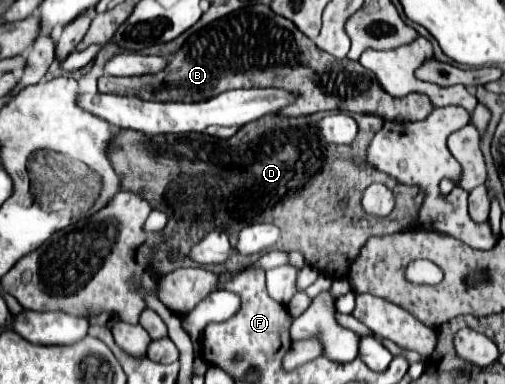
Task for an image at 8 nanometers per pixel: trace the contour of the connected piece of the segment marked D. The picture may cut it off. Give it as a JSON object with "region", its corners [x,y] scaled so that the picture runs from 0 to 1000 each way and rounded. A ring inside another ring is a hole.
{"region":[[[531,299],[523,310],[511,310],[511,315],[499,315],[499,320],[487,320],[483,331],[471,336],[471,346],[455,362],[432,362],[432,357],[416,357],[408,346],[364,346],[364,352],[309,352],[309,357],[297,357],[297,352],[277,352],[277,341],[253,341],[253,336],[234,336],[230,341],[230,362],[222,362],[222,383],[214,383],[214,409],[218,409],[218,424],[226,435],[226,445],[238,456],[238,492],[246,497],[261,497],[277,513],[285,513],[305,544],[313,549],[325,549],[333,560],[333,581],[329,591],[321,596],[321,633],[309,643],[305,664],[301,664],[301,695],[309,695],[309,706],[317,706],[317,716],[329,716],[352,695],[388,695],[392,685],[376,680],[372,674],[372,654],[380,638],[388,638],[412,602],[444,602],[451,607],[455,617],[455,633],[459,643],[467,643],[467,628],[471,628],[471,607],[475,596],[483,596],[487,586],[499,586],[499,581],[539,581],[554,596],[554,622],[550,633],[543,638],[547,648],[554,654],[594,654],[602,664],[602,674],[610,674],[610,690],[618,690],[626,706],[634,706],[638,716],[650,716],[657,727],[673,727],[689,711],[689,695],[705,680],[705,664],[713,659],[713,643],[721,643],[721,633],[737,617],[737,612],[772,612],[772,607],[784,607],[784,602],[800,602],[808,596],[808,581],[816,581],[816,570],[824,570],[824,549],[832,544],[832,518],[840,518],[840,497],[832,497],[832,487],[796,487],[792,477],[780,477],[780,466],[768,466],[768,456],[752,456],[752,445],[745,445],[741,435],[729,435],[729,424],[721,424],[721,388],[729,388],[729,372],[737,367],[737,357],[749,346],[749,336],[756,331],[756,310],[745,305],[745,299],[697,299],[709,320],[709,357],[705,357],[705,372],[693,372],[689,383],[646,383],[642,367],[634,357],[626,357],[626,299],[610,299],[610,305],[562,305],[562,299]],[[733,477],[760,477],[764,487],[772,487],[784,508],[784,539],[780,549],[768,560],[768,565],[741,565],[741,560],[729,560],[721,544],[717,544],[717,503],[721,492],[733,482]],[[325,633],[333,633],[341,648],[349,648],[352,659],[360,659],[360,674],[356,680],[329,680],[325,685],[325,664],[329,664],[329,643]]]}

